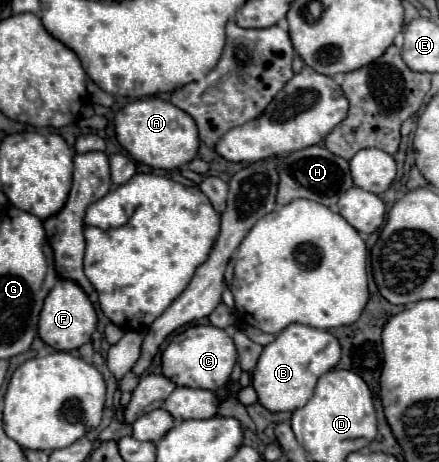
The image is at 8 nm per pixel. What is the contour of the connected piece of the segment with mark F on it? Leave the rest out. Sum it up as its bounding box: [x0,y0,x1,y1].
[38,279,98,351]

